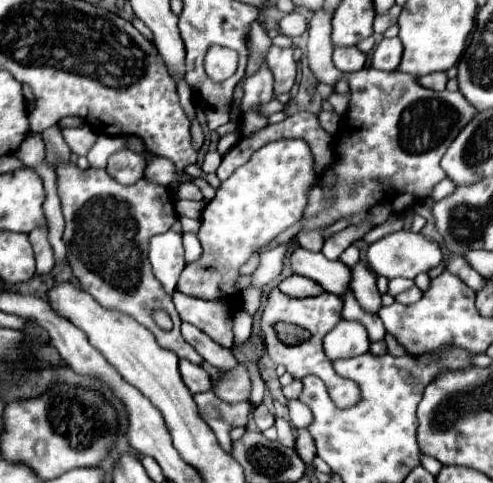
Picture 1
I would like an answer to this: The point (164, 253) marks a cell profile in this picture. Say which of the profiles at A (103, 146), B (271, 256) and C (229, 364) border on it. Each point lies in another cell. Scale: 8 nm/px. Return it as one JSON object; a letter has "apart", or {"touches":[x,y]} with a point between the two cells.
{"A":"apart","B":"apart","C":"apart"}

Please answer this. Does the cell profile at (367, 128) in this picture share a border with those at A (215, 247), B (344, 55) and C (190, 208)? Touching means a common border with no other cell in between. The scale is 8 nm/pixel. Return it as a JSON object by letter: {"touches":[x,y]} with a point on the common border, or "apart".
{"A":{"touches":[308,200]},"B":{"touches":[341,70]},"C":"apart"}

